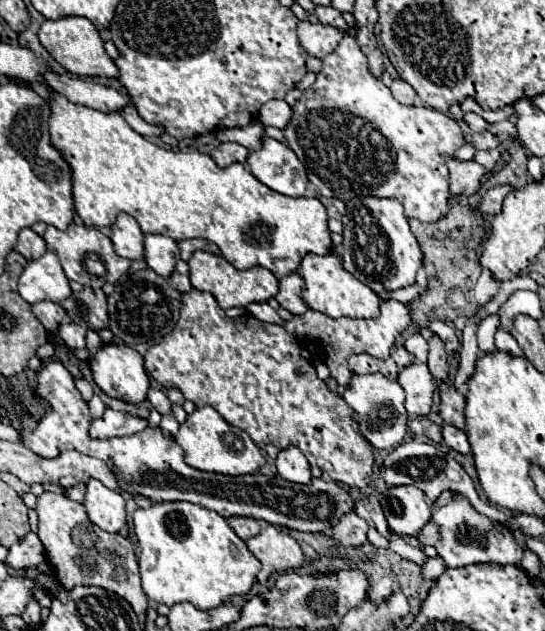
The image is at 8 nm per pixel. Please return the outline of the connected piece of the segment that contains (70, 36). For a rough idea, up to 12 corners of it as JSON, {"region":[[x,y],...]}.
{"region":[[88,18],[46,20],[40,44],[70,74],[118,78]]}

